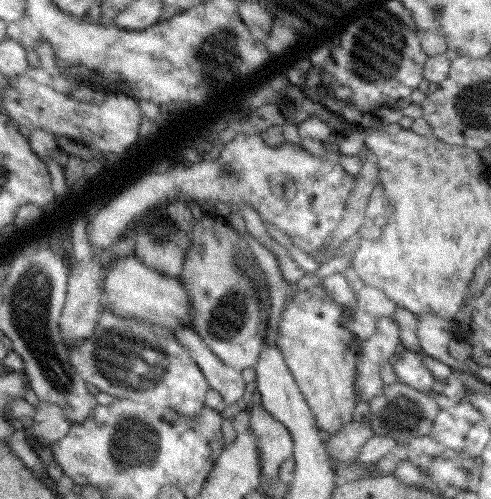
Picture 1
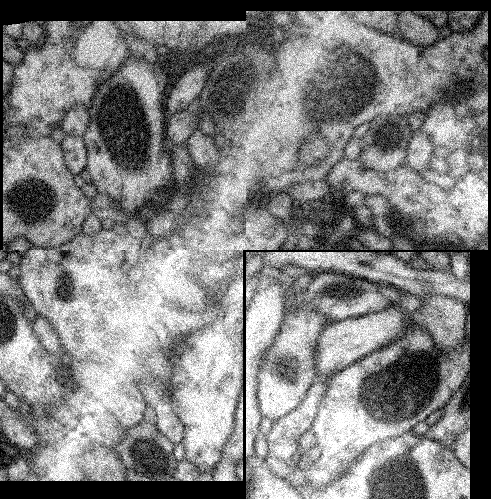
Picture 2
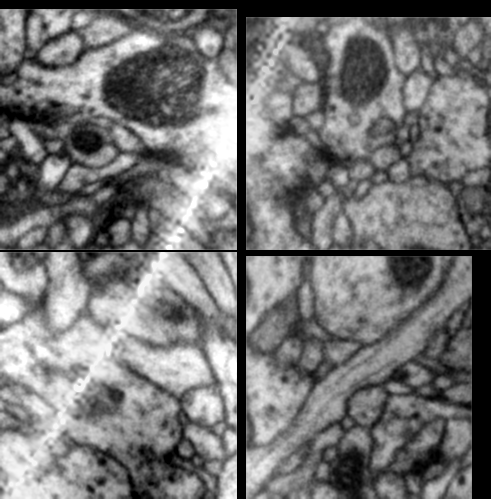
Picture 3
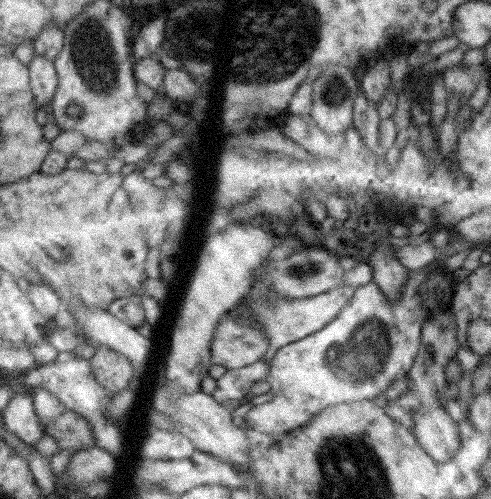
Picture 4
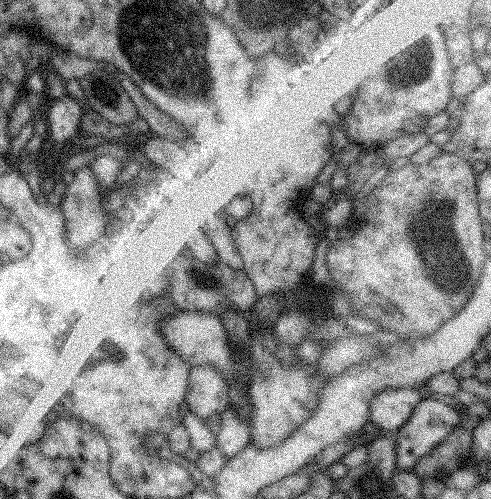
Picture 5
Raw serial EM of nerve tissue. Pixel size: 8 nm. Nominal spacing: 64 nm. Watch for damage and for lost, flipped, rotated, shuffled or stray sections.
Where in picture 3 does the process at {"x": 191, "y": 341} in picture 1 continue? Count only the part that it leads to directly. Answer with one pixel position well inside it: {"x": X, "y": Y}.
{"x": 209, "y": 447}

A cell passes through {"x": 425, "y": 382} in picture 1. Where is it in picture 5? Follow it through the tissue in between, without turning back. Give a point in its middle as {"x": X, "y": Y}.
{"x": 389, "y": 410}

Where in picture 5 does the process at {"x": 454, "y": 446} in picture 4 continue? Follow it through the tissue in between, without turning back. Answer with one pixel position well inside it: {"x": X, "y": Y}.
{"x": 16, "y": 415}

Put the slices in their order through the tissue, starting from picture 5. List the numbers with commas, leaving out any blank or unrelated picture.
5, 3, 4, 2, 1

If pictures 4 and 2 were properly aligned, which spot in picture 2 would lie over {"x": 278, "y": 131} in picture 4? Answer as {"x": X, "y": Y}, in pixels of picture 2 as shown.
{"x": 330, "y": 180}

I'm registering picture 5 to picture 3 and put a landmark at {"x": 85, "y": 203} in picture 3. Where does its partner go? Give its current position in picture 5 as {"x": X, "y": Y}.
{"x": 105, "y": 153}

